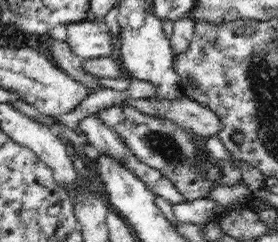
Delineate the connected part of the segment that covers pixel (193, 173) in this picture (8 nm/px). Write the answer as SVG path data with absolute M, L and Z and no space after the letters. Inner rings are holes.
M118 105L102 109L99 111L99 117L105 120L110 128L119 132L121 139L136 155L136 158L159 170L164 177L170 179L172 185L187 201L199 198L210 199L212 190L219 186L244 185L248 187L244 183L242 169L238 165L234 164L232 160L210 157L209 152L204 150L204 141L200 141L200 137L192 130L181 127L171 120L154 118L140 113L134 107L120 109ZM212 165L218 167L216 180L205 176L207 168Z

